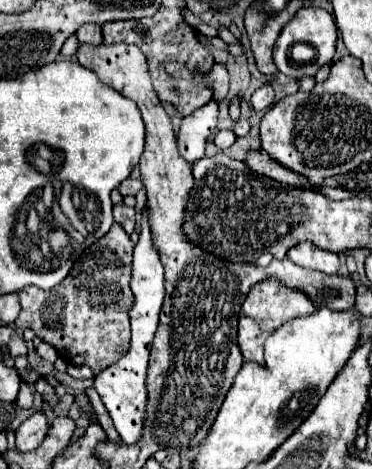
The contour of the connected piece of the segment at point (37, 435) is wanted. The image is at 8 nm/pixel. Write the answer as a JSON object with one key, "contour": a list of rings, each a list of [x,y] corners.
{"contour":[[[36,411],[32,413],[18,429],[16,429],[16,449],[20,453],[26,451],[34,451],[46,437],[48,433],[48,419],[44,415],[44,411]]]}

